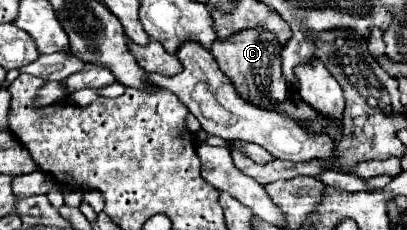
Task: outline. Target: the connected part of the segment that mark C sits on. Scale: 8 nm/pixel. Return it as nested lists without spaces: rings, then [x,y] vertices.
[[[245,28],[245,32],[235,32],[225,40],[217,38],[211,44],[211,54],[233,80],[237,94],[259,108],[269,108],[271,102],[281,102],[287,96],[287,84],[281,72],[281,50],[283,46],[277,44],[273,32],[265,32],[263,28]]]

